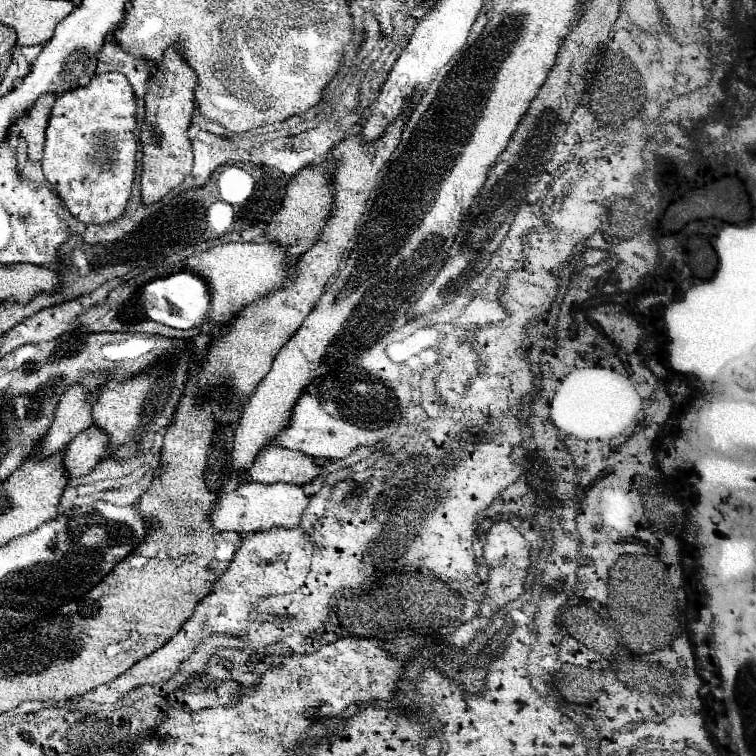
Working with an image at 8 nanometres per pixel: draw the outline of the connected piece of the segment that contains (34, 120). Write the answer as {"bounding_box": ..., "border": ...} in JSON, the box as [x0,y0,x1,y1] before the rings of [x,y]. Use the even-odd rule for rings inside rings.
{"bounding_box":[18,96,56,162],"border":[[[42,96],[42,100],[38,100],[38,104],[34,104],[34,112],[30,112],[30,116],[26,116],[26,120],[18,120],[20,138],[24,138],[24,142],[26,142],[26,156],[30,162],[42,160],[44,136],[46,136],[46,126],[48,126],[48,118],[50,118],[54,100],[56,100],[56,96]]]}

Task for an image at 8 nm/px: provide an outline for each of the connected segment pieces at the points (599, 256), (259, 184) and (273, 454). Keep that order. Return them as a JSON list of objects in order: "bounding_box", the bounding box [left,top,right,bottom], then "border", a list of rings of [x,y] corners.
[{"bounding_box":[582,248,608,266],"border":[[[588,248],[588,250],[584,250],[582,258],[584,258],[586,264],[592,266],[592,264],[598,264],[598,262],[606,260],[608,258],[608,252],[606,250],[592,250],[592,248]]]},{"bounding_box":[228,166,288,232],"border":[[[248,166],[248,172],[256,182],[254,194],[242,206],[234,206],[234,222],[228,232],[244,230],[260,222],[268,224],[282,206],[282,198],[286,194],[288,184],[286,176],[276,168],[258,166]]]},{"bounding_box":[246,446,320,484],"border":[[[270,446],[250,468],[246,480],[260,484],[272,482],[290,482],[290,484],[308,484],[320,476],[320,460],[298,450],[288,450],[282,446]]]}]

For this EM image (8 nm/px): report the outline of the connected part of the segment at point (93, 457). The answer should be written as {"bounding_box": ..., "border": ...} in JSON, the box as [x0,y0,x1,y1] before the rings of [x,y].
{"bounding_box":[64,428,106,480],"border":[[[88,428],[80,432],[64,450],[64,470],[70,480],[90,474],[96,464],[106,456],[106,438],[100,436],[98,428]]]}

